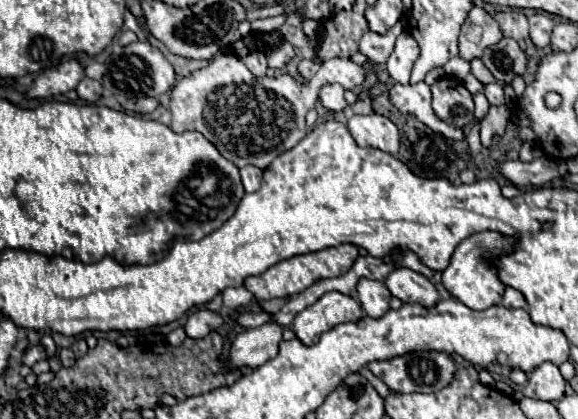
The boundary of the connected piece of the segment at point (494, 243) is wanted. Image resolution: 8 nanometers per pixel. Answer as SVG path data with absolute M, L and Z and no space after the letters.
M480 232L474 234L470 238L466 238L452 254L450 264L446 266L446 270L442 272L442 284L444 288L462 304L466 304L472 310L486 310L490 306L496 306L502 302L502 294L504 294L504 284L498 280L496 276L496 268L488 266L486 260L492 256L500 256L512 250L512 244L516 240L514 238L506 238L502 234L496 232Z

